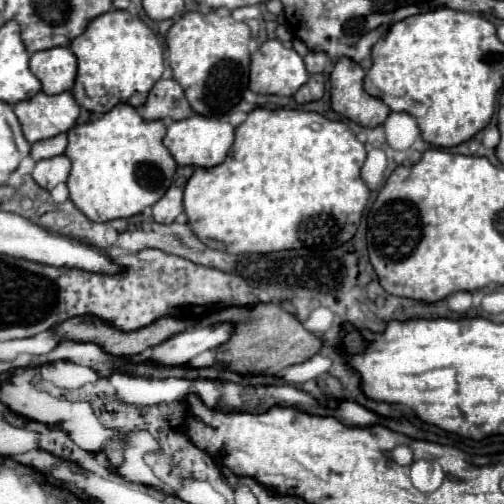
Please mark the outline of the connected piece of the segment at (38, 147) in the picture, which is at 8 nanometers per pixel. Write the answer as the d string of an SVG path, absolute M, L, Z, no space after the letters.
M59 134L59 136L55 136L55 138L35 142L35 144L31 146L31 158L33 158L35 162L39 162L39 160L45 160L45 158L59 156L59 154L65 152L65 146L67 146L67 134Z

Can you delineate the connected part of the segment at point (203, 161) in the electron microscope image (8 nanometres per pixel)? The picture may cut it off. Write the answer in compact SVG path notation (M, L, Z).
M191 116L179 122L167 124L167 134L163 138L165 148L175 158L177 166L199 166L199 168L213 168L219 166L233 144L233 126L229 122L205 116Z

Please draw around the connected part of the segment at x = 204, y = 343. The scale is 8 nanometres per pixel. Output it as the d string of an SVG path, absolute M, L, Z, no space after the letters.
M213 324L175 334L175 338L167 338L167 342L151 348L149 362L159 366L210 367L219 346L231 336L231 330L231 324Z

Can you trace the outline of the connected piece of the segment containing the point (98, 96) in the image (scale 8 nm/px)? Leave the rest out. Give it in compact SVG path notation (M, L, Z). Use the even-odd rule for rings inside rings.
M109 10L107 14L93 18L87 30L69 44L69 50L79 62L77 80L71 90L73 98L91 114L105 114L119 102L139 108L153 84L165 72L163 46L155 32L127 10Z

